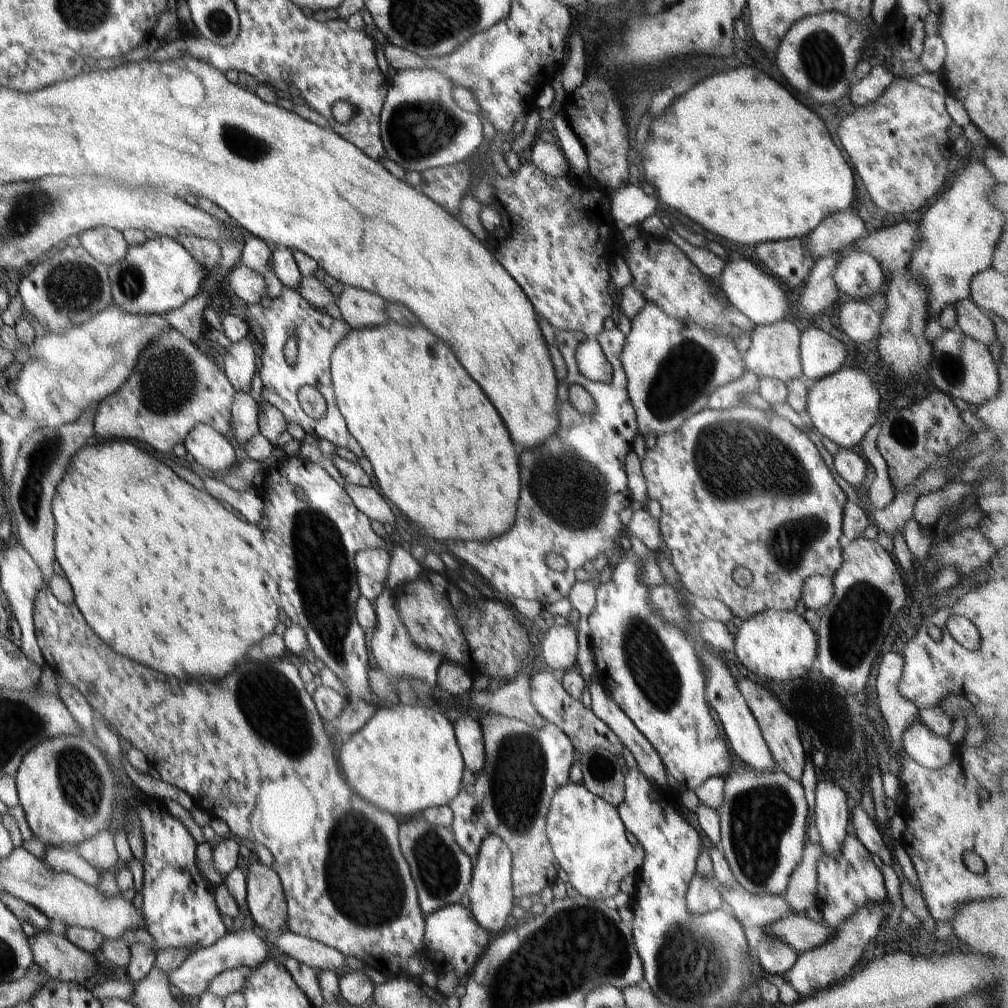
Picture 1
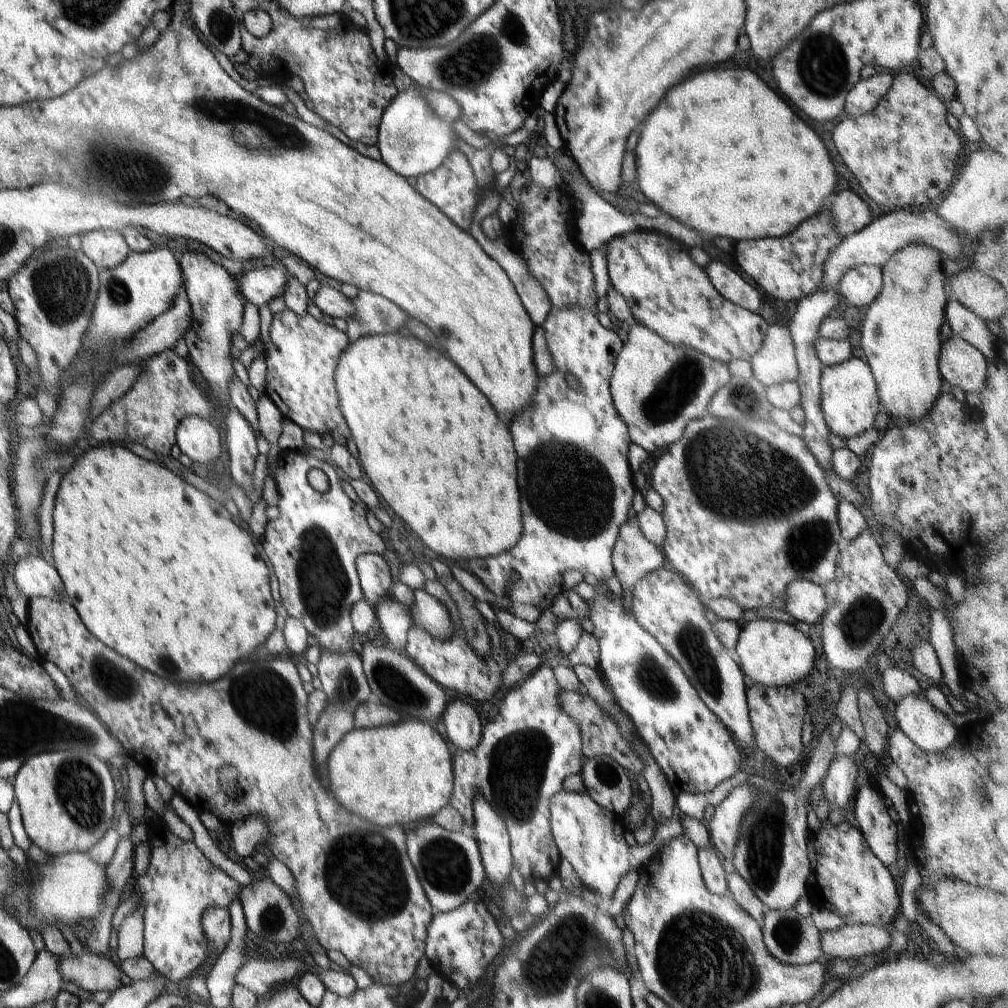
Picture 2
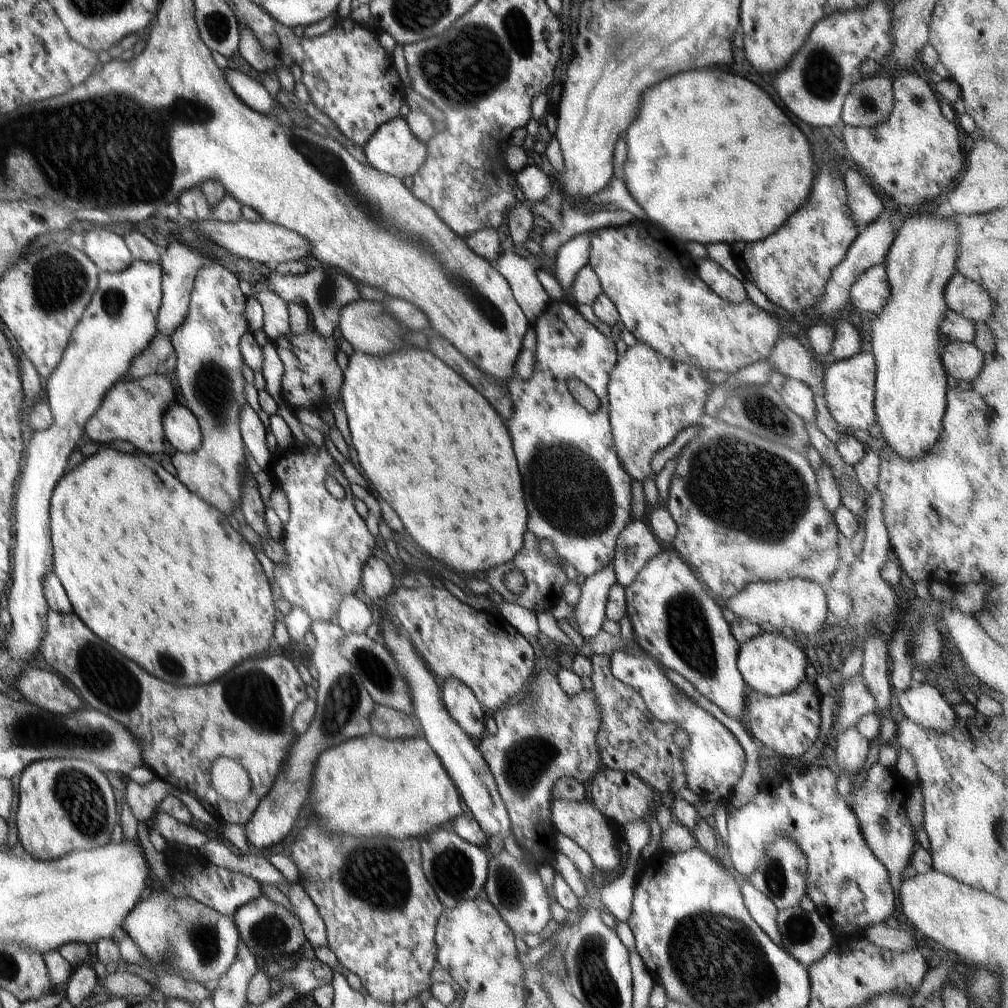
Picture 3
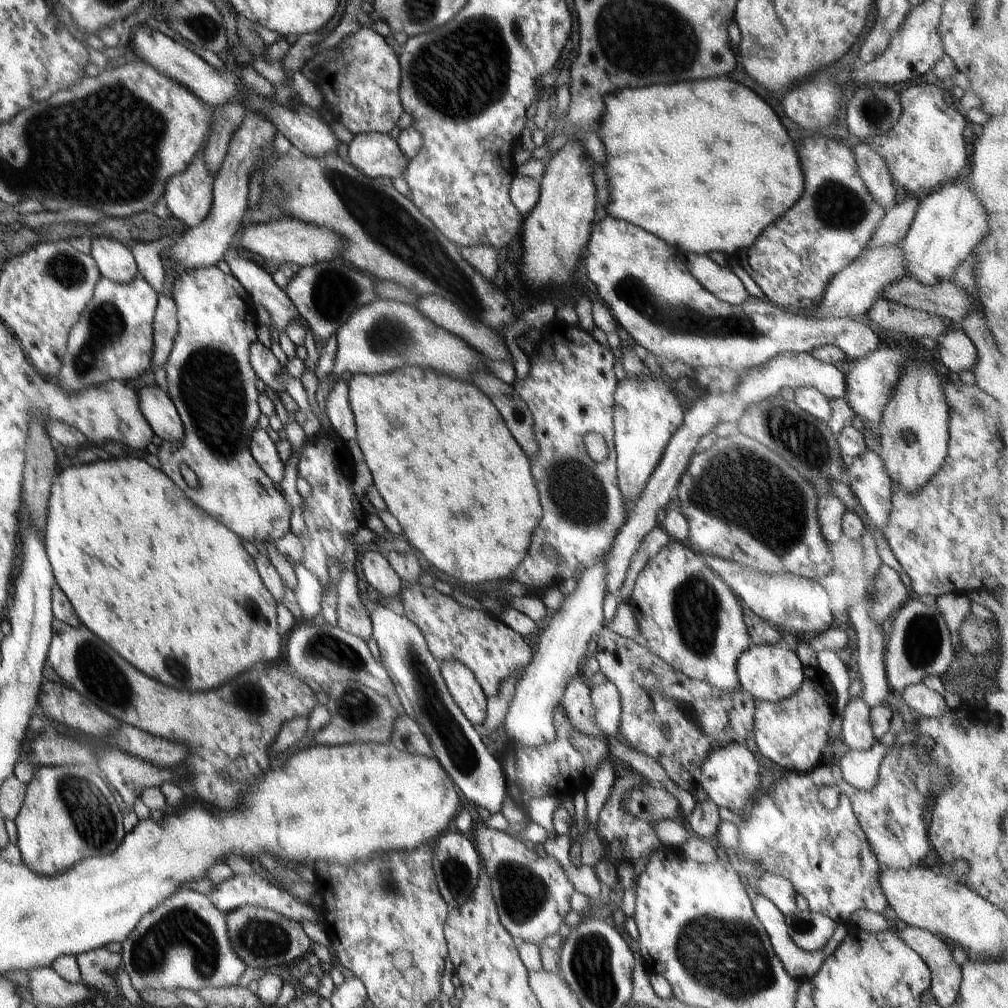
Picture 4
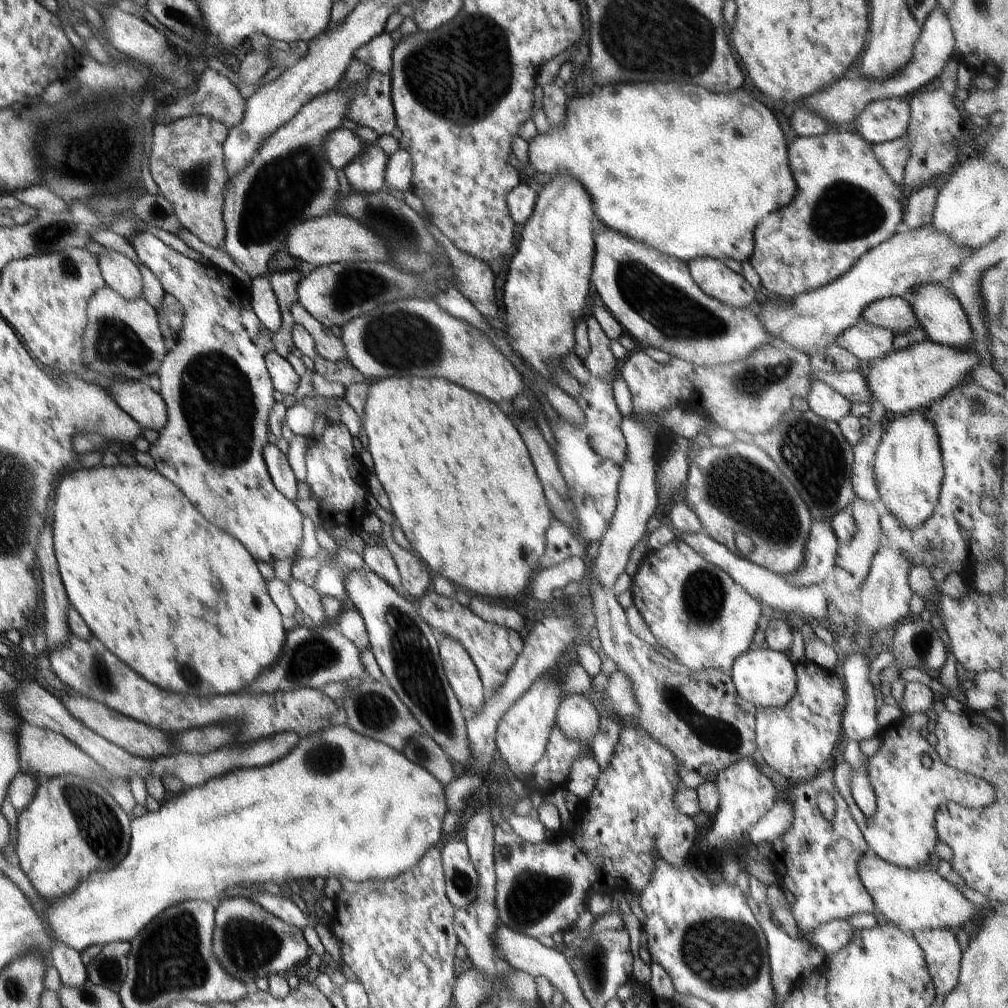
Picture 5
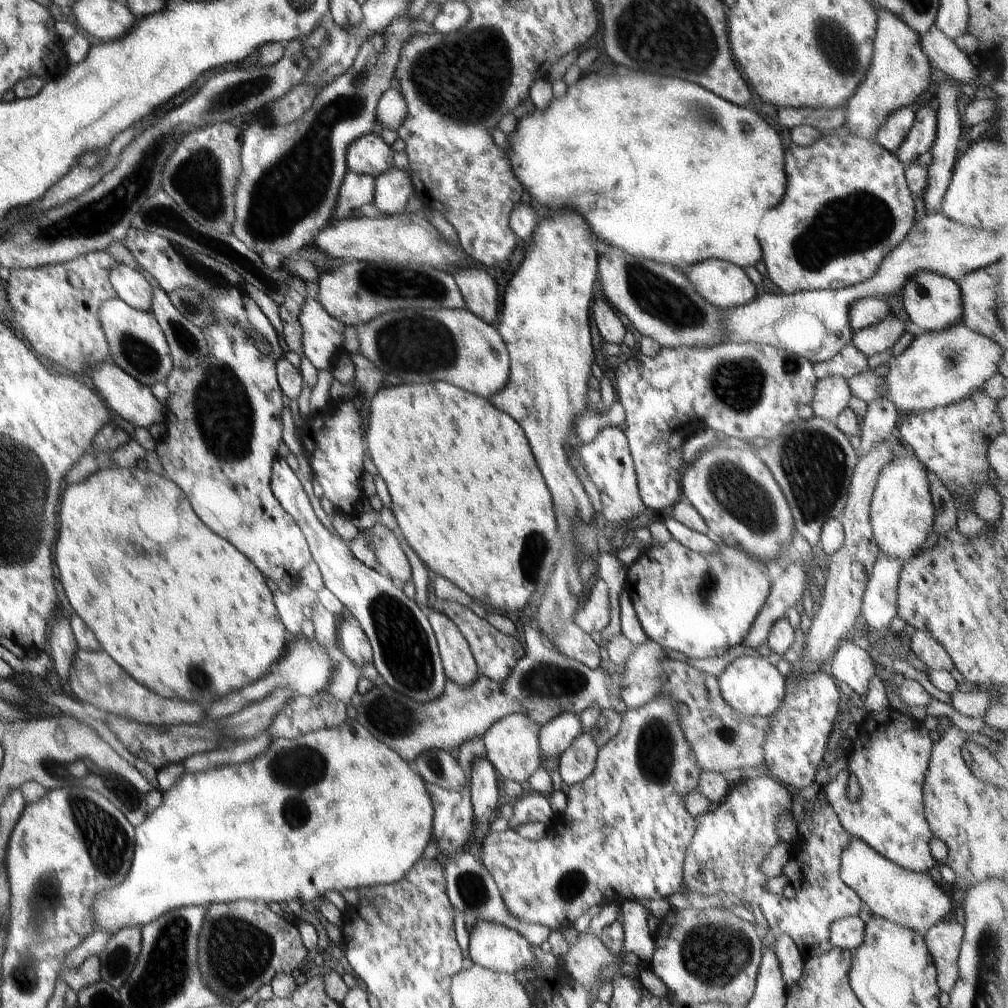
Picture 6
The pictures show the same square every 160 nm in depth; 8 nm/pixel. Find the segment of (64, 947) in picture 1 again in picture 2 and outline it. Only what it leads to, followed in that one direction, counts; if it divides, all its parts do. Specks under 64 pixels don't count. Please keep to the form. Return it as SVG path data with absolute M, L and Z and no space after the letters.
M85 950L80 957L71 953L57 959L64 982L73 982L88 992L106 990L113 993L123 985L118 962L110 955L96 955Z

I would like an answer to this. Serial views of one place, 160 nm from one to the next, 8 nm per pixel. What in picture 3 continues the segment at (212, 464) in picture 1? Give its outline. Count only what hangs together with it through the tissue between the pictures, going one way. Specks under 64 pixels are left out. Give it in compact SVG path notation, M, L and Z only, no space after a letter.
M177 402L168 405L162 417L165 439L181 453L200 448L202 435L196 417L186 405Z

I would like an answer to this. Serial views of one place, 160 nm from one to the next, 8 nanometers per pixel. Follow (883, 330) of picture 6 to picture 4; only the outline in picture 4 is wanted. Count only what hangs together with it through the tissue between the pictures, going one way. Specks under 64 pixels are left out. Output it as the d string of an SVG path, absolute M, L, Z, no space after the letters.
M607 215L604 220L591 224L591 235L586 246L588 254L586 254L586 272L590 282L596 286L596 292L600 294L600 298L604 300L604 304L610 309L612 316L617 320L620 326L626 329L626 332L636 340L640 346L644 346L646 350L652 352L656 356L668 358L668 360L678 360L678 362L684 362L693 369L698 367L728 367L735 371L752 370L754 368L760 368L764 363L767 363L770 359L781 355L782 353L811 353L812 349L820 348L822 345L834 345L837 346L850 361L856 361L868 356L871 352L874 352L880 344L881 337L874 333L873 327L864 325L862 322L855 319L818 319L812 316L805 317L802 314L798 314L797 311L785 310L780 306L773 304L772 302L760 301L756 297L749 296L749 299L740 306L732 306L719 298L716 298L711 292L708 292L697 280L692 276L689 270L686 270L686 266L682 264L682 260L674 254L672 247L662 242L657 236L642 230L639 226L633 225L626 221L619 221Z

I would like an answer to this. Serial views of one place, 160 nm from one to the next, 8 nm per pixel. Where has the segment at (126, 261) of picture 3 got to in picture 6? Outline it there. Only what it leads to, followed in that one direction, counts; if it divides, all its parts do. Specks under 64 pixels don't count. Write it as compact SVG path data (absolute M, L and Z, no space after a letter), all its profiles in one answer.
M117 264L109 273L117 297L138 311L151 311L152 286L137 271L124 264Z

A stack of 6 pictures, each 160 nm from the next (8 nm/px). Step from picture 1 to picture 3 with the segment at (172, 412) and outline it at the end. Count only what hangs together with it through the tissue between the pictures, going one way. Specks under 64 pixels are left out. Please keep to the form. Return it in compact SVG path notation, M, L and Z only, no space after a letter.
M164 371L154 372L151 375L141 379L120 380L112 385L100 401L99 407L96 409L84 425L84 432L92 442L100 442L100 444L111 444L111 441L124 440L135 446L137 453L142 452L146 455L160 454L164 451L164 431L162 428L162 417L168 405L176 403L175 391L170 381L164 378Z

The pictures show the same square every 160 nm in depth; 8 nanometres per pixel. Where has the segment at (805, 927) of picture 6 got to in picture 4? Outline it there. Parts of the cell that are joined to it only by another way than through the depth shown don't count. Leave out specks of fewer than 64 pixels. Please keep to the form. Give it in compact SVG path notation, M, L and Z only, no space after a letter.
M820 764L809 773L783 772L770 792L760 792L750 813L744 817L744 824L738 827L742 852L752 858L754 850L764 850L764 868L769 873L790 880L797 894L806 898L811 911L829 916L838 924L846 924L853 912L863 909L882 915L884 908L889 905L878 880L881 863L858 824L850 799L840 793L838 806L834 810L827 810L818 801L818 789L822 785L837 784L842 778L840 767L835 764Z

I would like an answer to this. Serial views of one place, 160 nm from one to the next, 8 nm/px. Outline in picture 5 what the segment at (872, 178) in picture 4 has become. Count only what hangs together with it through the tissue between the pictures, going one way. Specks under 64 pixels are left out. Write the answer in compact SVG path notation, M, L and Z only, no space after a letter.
M906 135L891 142L872 144L872 152L878 158L880 166L902 188L904 188L906 162L910 156L908 148L910 148L910 138L906 138Z

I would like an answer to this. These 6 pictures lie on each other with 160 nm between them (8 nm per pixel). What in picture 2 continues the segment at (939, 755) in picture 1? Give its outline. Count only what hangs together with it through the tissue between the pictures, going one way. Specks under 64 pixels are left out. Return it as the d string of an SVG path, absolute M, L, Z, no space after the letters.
M922 693L903 698L895 709L898 728L924 752L950 748L958 738L957 726Z

